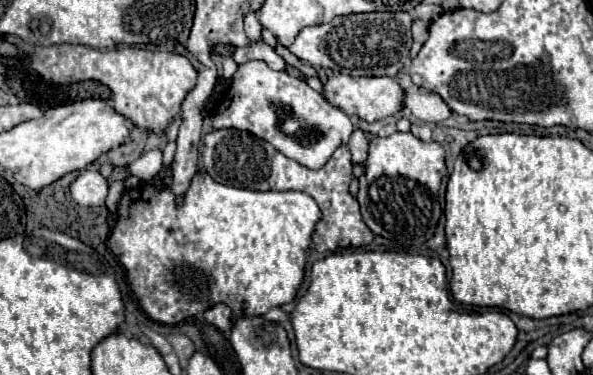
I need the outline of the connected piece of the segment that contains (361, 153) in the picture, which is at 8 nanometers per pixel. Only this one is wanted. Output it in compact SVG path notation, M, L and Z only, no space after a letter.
M355 129L351 133L351 139L349 139L347 147L349 147L351 155L353 155L353 165L355 163L365 163L367 149L369 149L369 141L367 141L367 137L365 137L365 133L361 129Z

